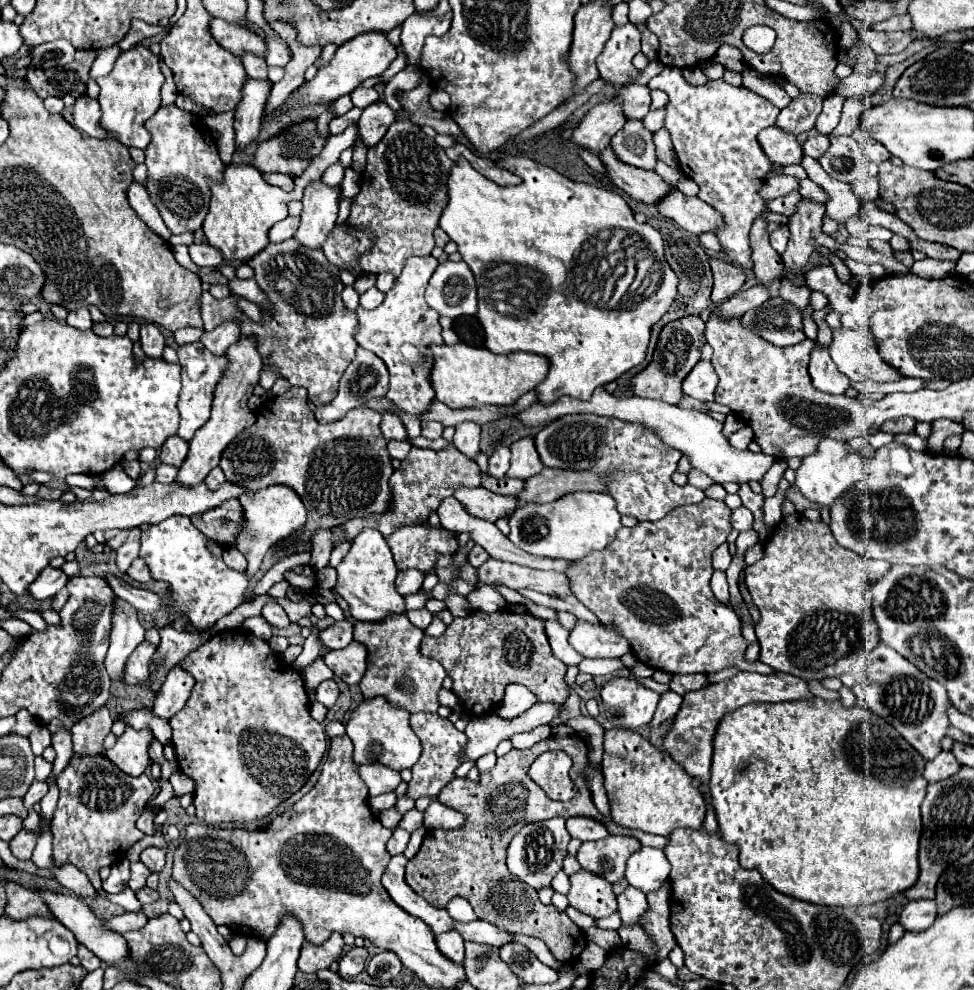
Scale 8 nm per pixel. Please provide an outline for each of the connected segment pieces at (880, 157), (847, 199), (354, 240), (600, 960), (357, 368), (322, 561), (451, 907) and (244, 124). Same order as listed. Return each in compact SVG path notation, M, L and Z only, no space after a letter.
M872 138L866 140L866 156L868 156L872 162L876 162L876 164L880 164L880 162L884 162L884 160L890 158L890 156L888 156L888 150L886 150L882 144L876 144L876 140L872 140Z
M804 156L800 164L808 172L808 178L812 178L816 184L820 184L830 194L830 200L826 204L826 216L830 220L834 220L838 224L846 224L850 218L860 216L860 202L856 200L850 184L836 182L828 174L824 174L818 160Z
M342 224L332 230L322 250L334 266L346 268L346 270L360 270L358 256L362 252L368 252L370 246L372 246L372 238L368 234L348 230L346 224Z
M588 942L584 948L584 956L578 958L574 966L580 974L586 974L586 972L590 974L594 972L594 968L598 970L604 964L604 960L606 960L606 950L600 948L596 942Z
M358 348L356 350L356 358L350 362L350 366L346 368L346 372L344 372L344 376L340 380L338 396L332 402L328 402L328 404L316 406L314 416L316 416L318 422L332 422L332 420L344 418L348 410L362 406L370 398L384 396L386 392L388 392L388 370L386 370L386 364L374 352L364 350L364 348Z
M320 528L320 532L312 534L310 542L312 542L312 560L310 560L310 566L318 572L324 566L328 566L330 552L334 548L334 544L332 544L332 530L330 528Z
M458 896L448 902L446 910L452 916L452 920L456 920L456 922L472 922L472 920L476 920L476 914L474 914L472 906L464 898L458 898Z
M246 78L242 86L240 104L234 110L234 130L236 130L236 146L250 144L260 130L260 122L264 116L264 104L268 100L268 92L272 90L270 80L252 80Z

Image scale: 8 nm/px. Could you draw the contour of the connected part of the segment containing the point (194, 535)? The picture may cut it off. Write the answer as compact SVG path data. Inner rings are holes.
M170 516L168 520L144 530L140 558L148 564L154 580L170 584L172 604L190 618L194 634L202 634L216 620L244 602L248 576L244 572L230 570L222 560L214 558L206 550L204 534L190 522L188 516Z

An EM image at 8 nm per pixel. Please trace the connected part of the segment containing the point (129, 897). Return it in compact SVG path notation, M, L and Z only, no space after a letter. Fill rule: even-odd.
M101 889L97 892L97 895L110 902L114 902L114 904L120 904L124 910L132 910L132 912L134 912L134 910L140 910L140 908L142 908L140 900L138 900L138 898L134 896L134 892L130 892L130 890L124 890L124 892L120 892L120 894L110 894Z

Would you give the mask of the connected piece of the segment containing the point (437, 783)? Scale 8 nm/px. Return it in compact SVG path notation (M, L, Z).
M418 712L412 714L412 730L422 742L422 756L420 760L412 766L412 780L408 782L408 792L406 796L412 800L418 798L432 798L436 800L446 784L450 784L456 778L456 768L464 762L464 744L468 744L468 736L460 732L448 718L440 718L438 714L428 714L428 712Z

